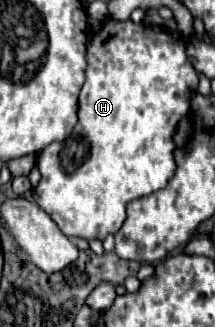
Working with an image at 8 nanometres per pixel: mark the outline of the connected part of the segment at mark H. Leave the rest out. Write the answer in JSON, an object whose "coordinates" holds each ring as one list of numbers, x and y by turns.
{"coordinates":[[108,19,104,23,104,27,92,35,90,43,88,43,88,69,86,69,86,81,84,81,84,87,80,91,80,99,78,99,78,123,74,127,74,131,70,133,70,137,66,141,54,141,50,143,48,147,44,147,42,153,38,153,38,169,42,173,42,179,40,183,32,189,32,197,34,201,52,217,52,221,62,229,64,235,68,237,82,237,82,239,106,239,106,235,114,235,120,225,124,223,124,217,126,217,126,203,134,201,134,199,140,199,148,193,154,193,158,189,162,189,164,185,168,185,170,177,174,175,176,171,176,163,174,163,174,141,172,141,172,135,176,131,176,125,182,117,186,117,190,113,190,89,196,89,198,87,198,73,196,69,192,67,192,63,188,61,186,53,184,53,184,45,186,41,180,37,180,35,174,35,174,33,156,33,152,27,144,25,144,23,132,23,130,19,128,21,114,21,114,19]]}

